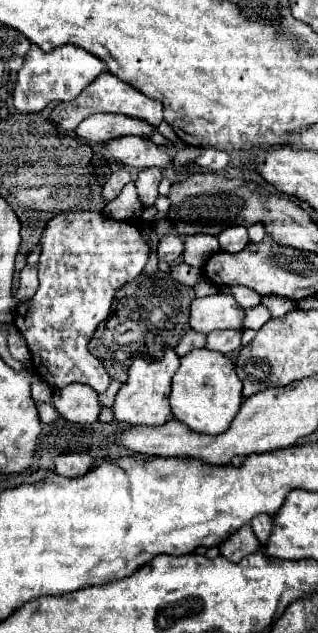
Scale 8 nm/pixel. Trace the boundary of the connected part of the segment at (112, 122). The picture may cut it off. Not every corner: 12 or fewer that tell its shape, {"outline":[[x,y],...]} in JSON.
{"outline":[[95,113],[77,129],[89,143],[123,135],[149,139],[155,131],[143,119]]}

